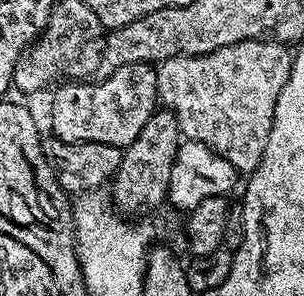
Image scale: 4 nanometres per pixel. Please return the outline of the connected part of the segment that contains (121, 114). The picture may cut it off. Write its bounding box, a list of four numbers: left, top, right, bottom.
[50,64,157,148]

